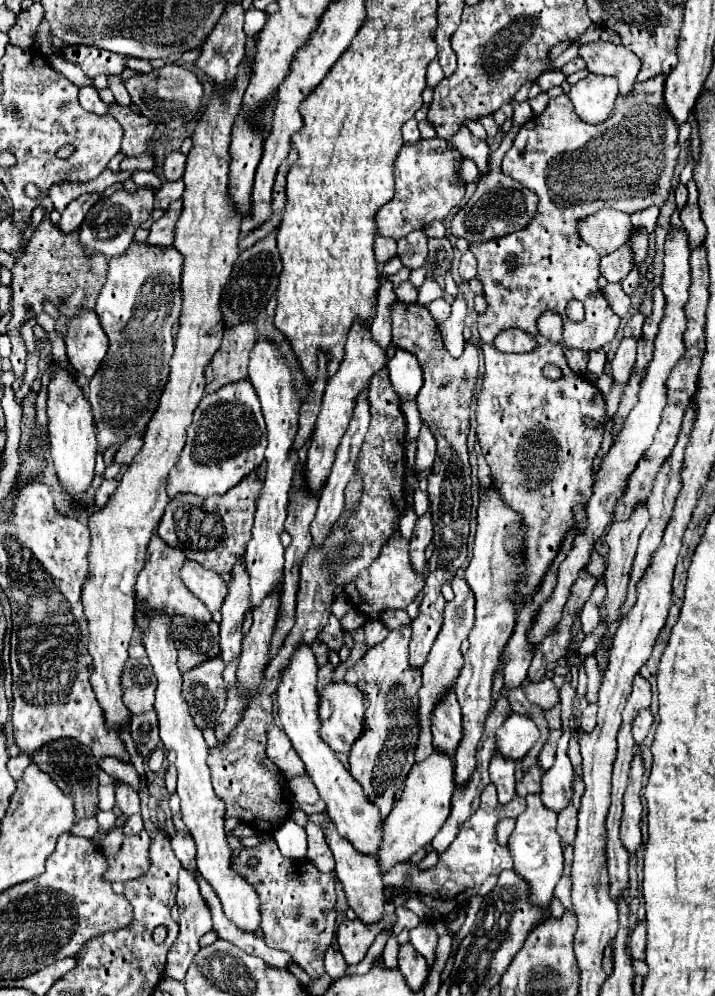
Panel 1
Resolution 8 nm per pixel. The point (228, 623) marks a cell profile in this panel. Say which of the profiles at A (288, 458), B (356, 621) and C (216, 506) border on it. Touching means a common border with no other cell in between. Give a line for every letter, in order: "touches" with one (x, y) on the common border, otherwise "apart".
A: touches (248, 578)
B: apart
C: touches (235, 563)

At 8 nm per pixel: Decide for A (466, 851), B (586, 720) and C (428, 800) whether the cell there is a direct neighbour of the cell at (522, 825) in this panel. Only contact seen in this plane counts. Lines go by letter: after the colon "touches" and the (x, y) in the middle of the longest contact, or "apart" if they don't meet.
A: touches (511, 855)
B: apart
C: apart

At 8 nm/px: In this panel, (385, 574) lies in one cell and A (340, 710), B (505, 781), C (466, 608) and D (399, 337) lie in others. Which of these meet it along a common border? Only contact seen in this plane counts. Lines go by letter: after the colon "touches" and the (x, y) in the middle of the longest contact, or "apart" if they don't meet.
A: apart
B: apart
C: apart
D: touches (422, 588)

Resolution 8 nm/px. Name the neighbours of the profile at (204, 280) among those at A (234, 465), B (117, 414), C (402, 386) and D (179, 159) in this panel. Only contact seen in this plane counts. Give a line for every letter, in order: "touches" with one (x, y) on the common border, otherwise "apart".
A: touches (182, 447)
B: touches (173, 336)
C: apart
D: touches (184, 167)

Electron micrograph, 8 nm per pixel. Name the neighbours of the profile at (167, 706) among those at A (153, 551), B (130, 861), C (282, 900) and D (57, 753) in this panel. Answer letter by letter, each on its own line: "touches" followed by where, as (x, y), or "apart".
A: touches (158, 612)
B: apart
C: touches (252, 886)
D: apart

